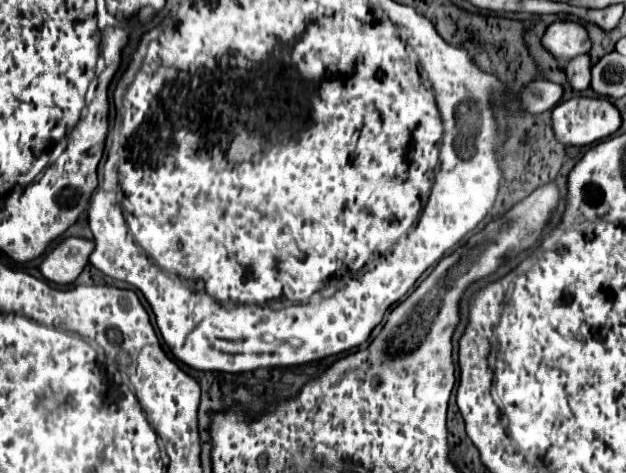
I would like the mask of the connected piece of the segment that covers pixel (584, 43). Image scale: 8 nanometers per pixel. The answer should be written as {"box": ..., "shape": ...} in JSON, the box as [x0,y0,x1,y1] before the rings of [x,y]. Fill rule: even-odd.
{"box":[542,22,590,62],"shape":[[[554,22],[546,28],[542,36],[542,46],[556,58],[570,62],[572,58],[586,54],[590,50],[590,38],[582,24],[578,22]]]}

